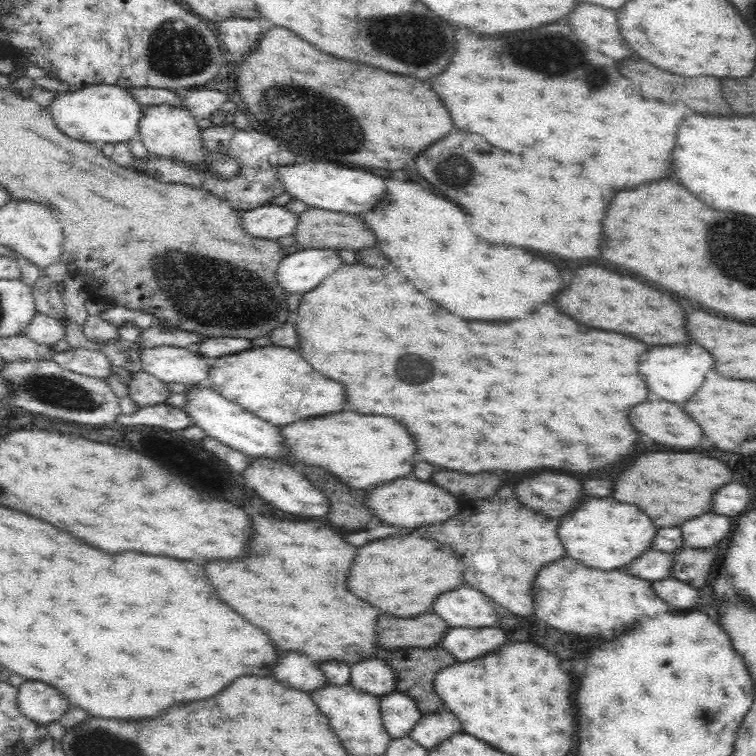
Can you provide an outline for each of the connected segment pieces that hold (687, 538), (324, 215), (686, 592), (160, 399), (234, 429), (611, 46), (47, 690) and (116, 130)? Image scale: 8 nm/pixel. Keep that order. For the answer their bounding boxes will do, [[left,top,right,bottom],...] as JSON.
[[679,511,733,549],[292,208,375,252],[650,577,699,608],[126,371,170,408],[181,383,285,460],[560,2,632,60],[16,682,68,725],[46,85,143,143]]

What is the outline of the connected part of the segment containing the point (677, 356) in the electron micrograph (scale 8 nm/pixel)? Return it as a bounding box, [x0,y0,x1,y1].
[638,344,712,402]

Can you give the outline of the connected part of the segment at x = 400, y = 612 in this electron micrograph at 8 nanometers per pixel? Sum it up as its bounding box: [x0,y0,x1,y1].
[346,536,462,618]

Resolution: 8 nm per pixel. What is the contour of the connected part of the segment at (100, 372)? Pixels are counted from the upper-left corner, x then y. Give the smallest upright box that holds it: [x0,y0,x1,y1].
[51,347,112,380]

